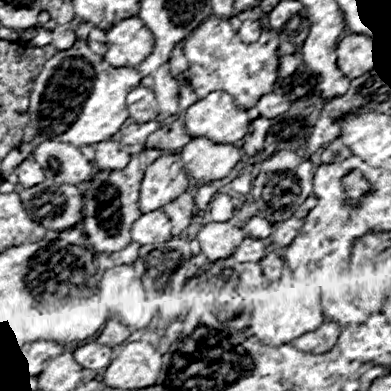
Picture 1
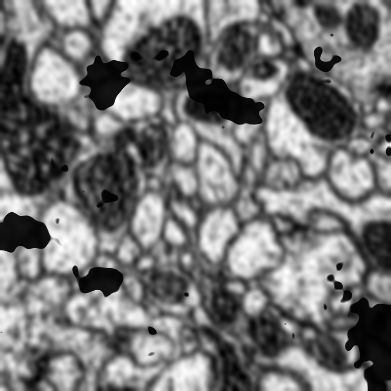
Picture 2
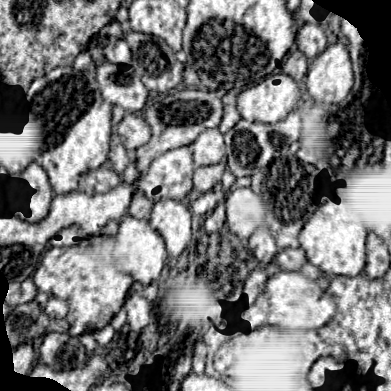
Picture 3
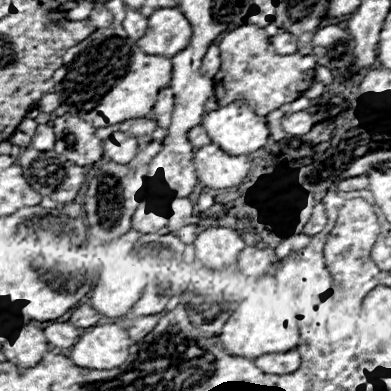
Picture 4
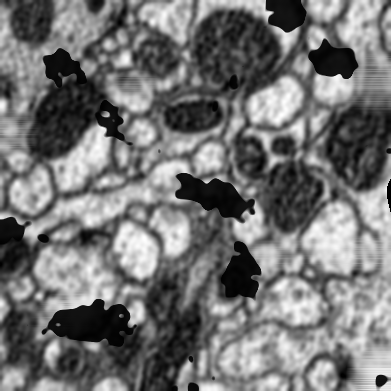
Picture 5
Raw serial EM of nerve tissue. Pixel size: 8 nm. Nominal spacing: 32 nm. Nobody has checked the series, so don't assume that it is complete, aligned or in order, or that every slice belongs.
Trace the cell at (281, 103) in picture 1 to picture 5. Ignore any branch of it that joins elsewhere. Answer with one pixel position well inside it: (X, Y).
(135, 314)

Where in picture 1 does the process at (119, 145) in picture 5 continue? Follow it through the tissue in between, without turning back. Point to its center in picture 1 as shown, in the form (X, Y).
(130, 133)

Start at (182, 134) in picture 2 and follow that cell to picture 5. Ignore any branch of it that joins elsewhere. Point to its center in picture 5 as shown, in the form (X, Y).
(208, 159)

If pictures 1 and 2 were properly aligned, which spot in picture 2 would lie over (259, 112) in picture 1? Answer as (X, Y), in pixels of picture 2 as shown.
(250, 288)

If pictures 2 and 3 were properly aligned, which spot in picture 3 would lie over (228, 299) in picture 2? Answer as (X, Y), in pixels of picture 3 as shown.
(161, 305)

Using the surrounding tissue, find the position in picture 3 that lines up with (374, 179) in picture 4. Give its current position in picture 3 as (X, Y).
(197, 384)

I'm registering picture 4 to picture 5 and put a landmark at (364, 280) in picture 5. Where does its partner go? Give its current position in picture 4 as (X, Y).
(305, 355)

